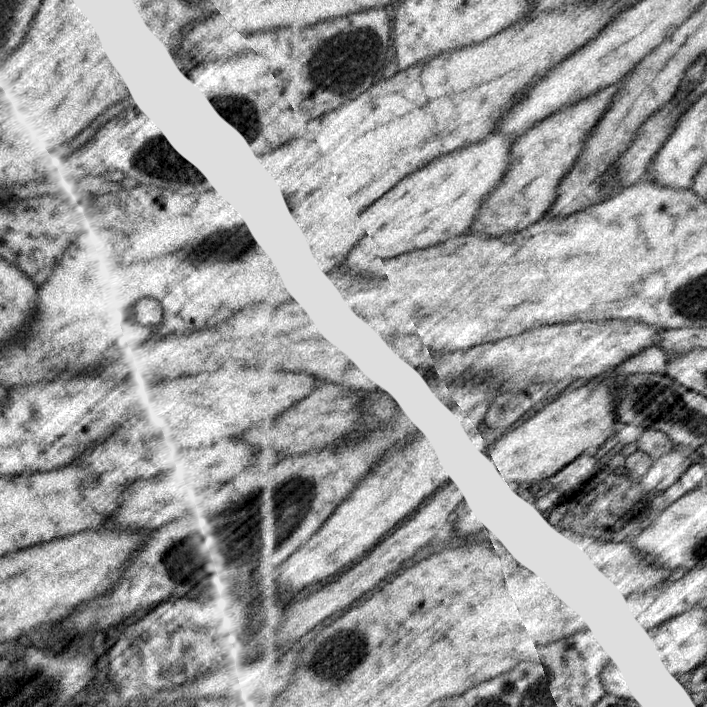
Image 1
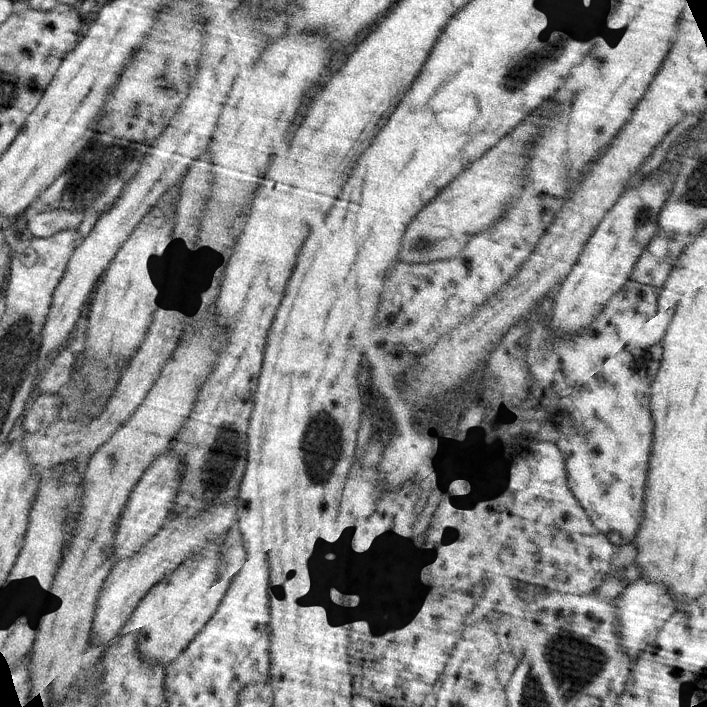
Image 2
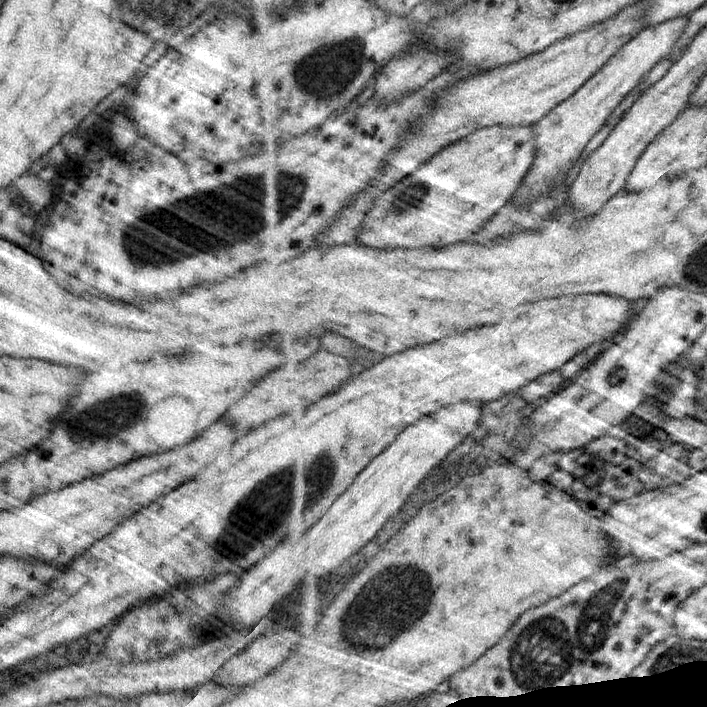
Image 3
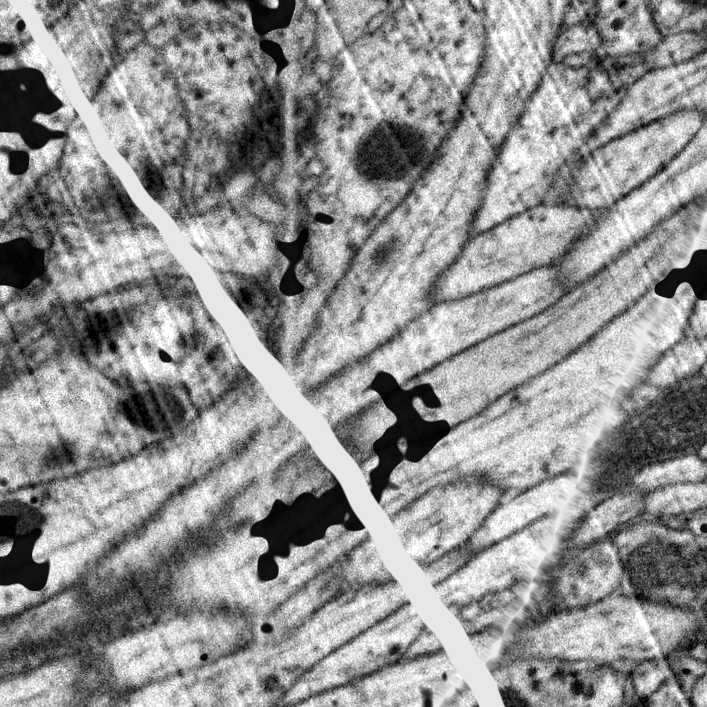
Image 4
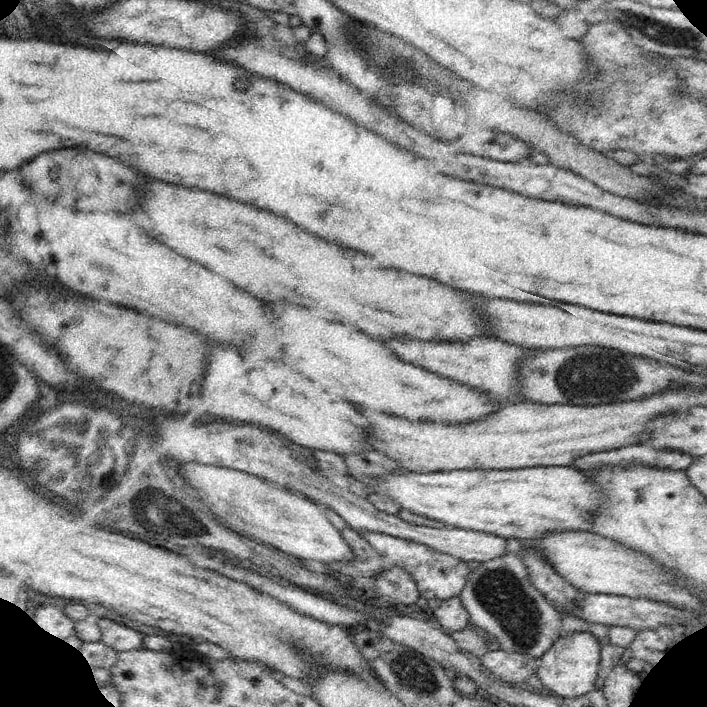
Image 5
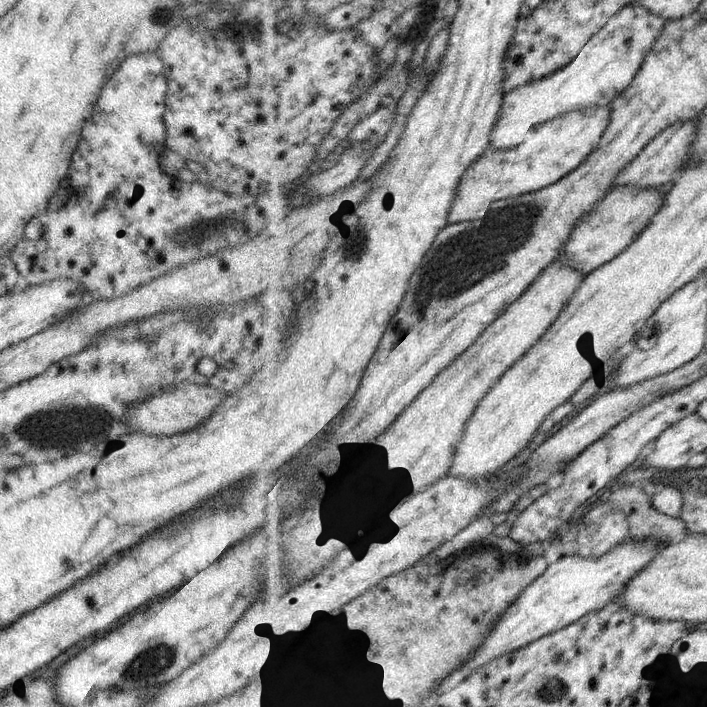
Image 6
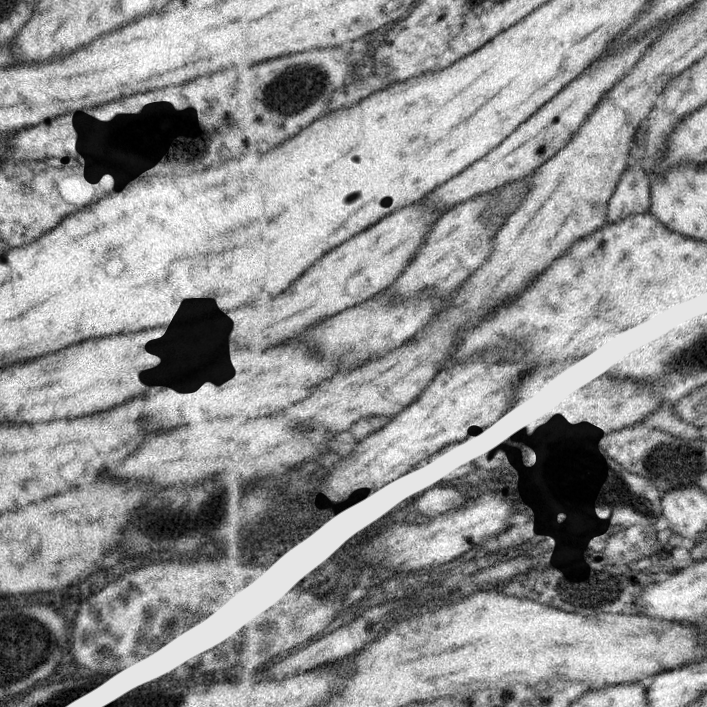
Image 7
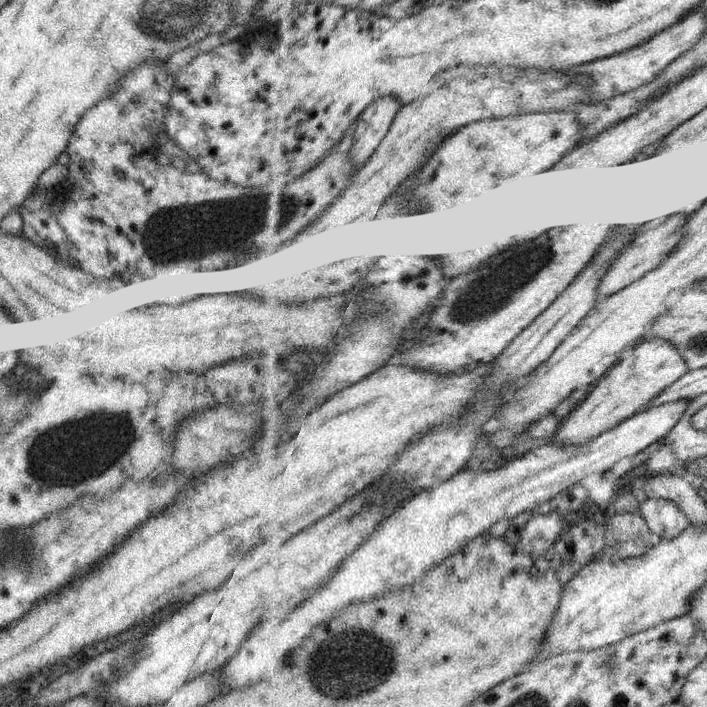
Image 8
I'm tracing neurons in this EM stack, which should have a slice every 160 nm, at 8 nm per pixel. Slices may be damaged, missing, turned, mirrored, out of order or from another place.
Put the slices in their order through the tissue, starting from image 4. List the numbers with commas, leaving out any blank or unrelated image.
4, 2, 6, 8, 3, 1, 7, 5

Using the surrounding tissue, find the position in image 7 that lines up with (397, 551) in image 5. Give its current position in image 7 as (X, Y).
(477, 496)

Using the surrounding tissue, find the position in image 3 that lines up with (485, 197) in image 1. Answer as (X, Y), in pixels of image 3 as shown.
(486, 195)

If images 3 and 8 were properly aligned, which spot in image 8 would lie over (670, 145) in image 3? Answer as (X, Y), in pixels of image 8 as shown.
(688, 214)

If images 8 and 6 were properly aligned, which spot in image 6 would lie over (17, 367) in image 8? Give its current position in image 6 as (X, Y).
(8, 356)

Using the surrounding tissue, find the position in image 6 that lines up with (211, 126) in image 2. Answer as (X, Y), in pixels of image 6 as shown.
(332, 577)

